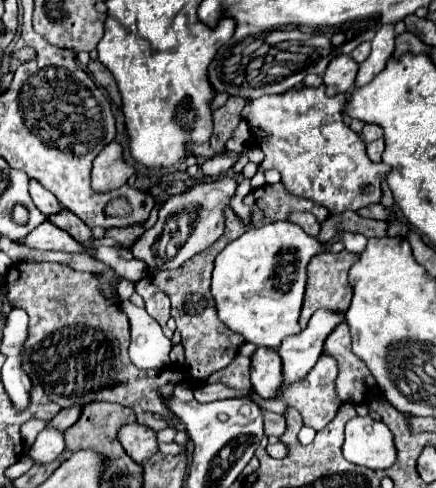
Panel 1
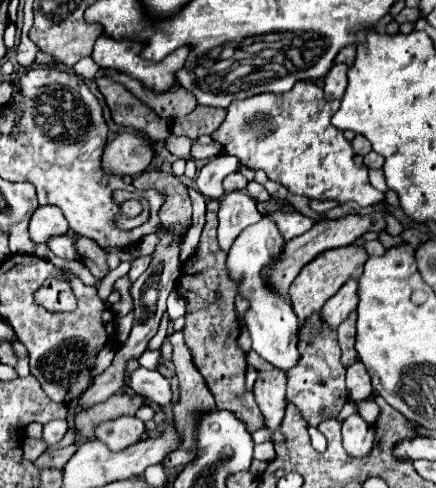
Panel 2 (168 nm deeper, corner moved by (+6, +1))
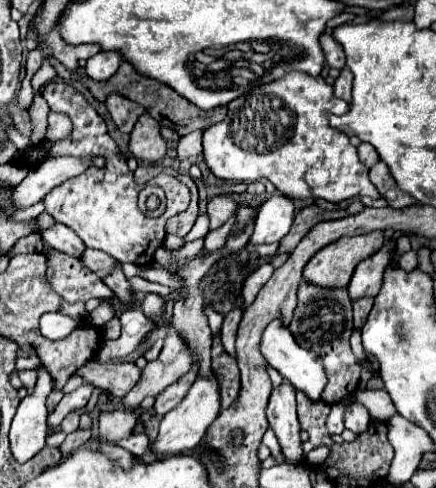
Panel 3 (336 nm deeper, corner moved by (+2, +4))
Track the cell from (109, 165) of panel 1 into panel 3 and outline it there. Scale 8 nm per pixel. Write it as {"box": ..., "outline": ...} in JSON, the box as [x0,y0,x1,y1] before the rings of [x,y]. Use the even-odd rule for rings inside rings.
{"box":[130,114,166,164],"outline":[[[142,114],[136,122],[136,128],[130,134],[130,152],[136,160],[154,164],[160,162],[166,154],[166,140],[160,134],[160,124],[150,116]]]}

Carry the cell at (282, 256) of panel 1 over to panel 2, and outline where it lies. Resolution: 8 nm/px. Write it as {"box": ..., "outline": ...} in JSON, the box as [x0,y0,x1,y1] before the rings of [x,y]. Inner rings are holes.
{"box":[226,217,300,371],"outline":[[[264,217],[260,223],[246,227],[236,237],[236,241],[232,243],[232,247],[226,255],[226,271],[228,271],[230,279],[236,281],[240,295],[244,299],[248,299],[248,303],[250,303],[248,311],[244,313],[244,323],[252,337],[252,349],[262,359],[272,363],[274,367],[286,371],[286,369],[294,367],[294,363],[298,363],[298,359],[300,359],[300,355],[298,355],[300,323],[296,319],[296,313],[292,311],[290,299],[282,297],[264,277],[264,271],[276,263],[282,249],[284,249],[284,239],[282,239],[278,227],[268,217]]]}

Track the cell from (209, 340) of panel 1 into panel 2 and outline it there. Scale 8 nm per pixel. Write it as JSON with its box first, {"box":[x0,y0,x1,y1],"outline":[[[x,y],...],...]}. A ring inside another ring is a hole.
{"box":[176,201,266,433],"outline":[[[208,201],[206,209],[206,225],[196,247],[196,253],[182,263],[182,275],[176,285],[176,293],[186,301],[186,325],[182,329],[184,341],[192,353],[192,361],[200,375],[204,377],[208,389],[216,399],[218,409],[228,409],[240,419],[244,419],[250,433],[256,429],[266,427],[266,419],[258,409],[252,391],[244,389],[244,373],[246,373],[246,359],[244,351],[238,343],[240,337],[240,319],[234,309],[236,299],[236,283],[224,275],[224,251],[218,247],[216,241],[216,227],[218,227],[218,201]]]}

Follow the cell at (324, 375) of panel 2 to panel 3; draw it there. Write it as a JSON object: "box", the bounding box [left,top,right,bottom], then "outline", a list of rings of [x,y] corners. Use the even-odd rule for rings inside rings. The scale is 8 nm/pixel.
{"box":[290,280,360,404],"outline":[[[306,280],[300,282],[298,288],[298,306],[294,310],[294,318],[290,322],[290,332],[294,340],[308,350],[320,354],[326,372],[328,384],[324,388],[322,400],[328,404],[338,404],[352,396],[360,382],[360,364],[350,350],[350,334],[352,334],[352,300],[346,288],[322,288],[310,284]]]}

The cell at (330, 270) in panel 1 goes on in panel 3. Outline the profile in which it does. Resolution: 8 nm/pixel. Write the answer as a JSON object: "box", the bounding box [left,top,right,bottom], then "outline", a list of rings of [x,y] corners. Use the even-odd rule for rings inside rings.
{"box":[304,232,384,288],"outline":[[[368,232],[354,238],[340,238],[318,250],[304,268],[304,280],[328,288],[346,288],[354,268],[384,244],[384,232]]]}

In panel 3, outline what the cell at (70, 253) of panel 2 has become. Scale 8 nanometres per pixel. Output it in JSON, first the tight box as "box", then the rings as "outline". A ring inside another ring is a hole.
{"box":[82,248,118,278],"outline":[[[88,248],[82,256],[82,262],[96,274],[100,274],[100,278],[104,278],[106,274],[110,274],[114,270],[114,266],[118,264],[116,260],[112,260],[112,256],[104,254],[104,252],[96,252],[92,248]]]}

